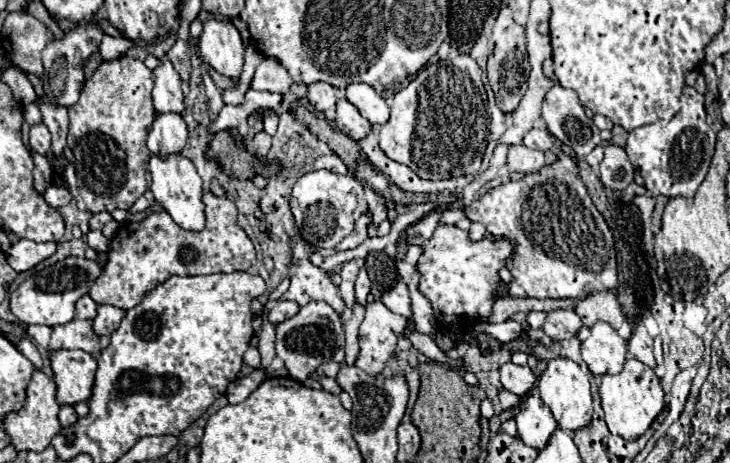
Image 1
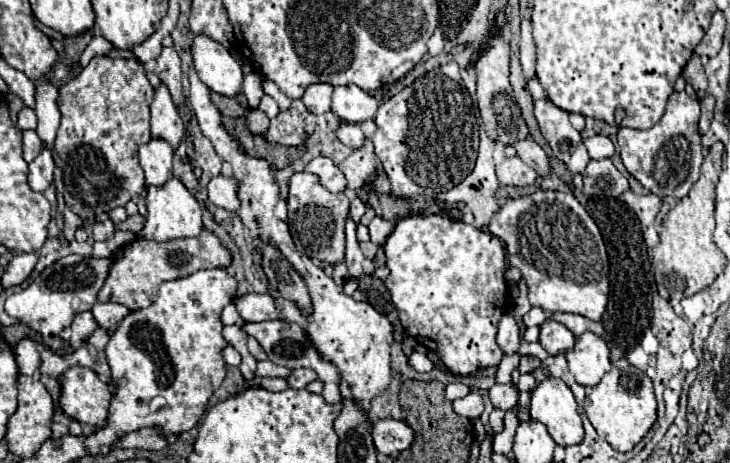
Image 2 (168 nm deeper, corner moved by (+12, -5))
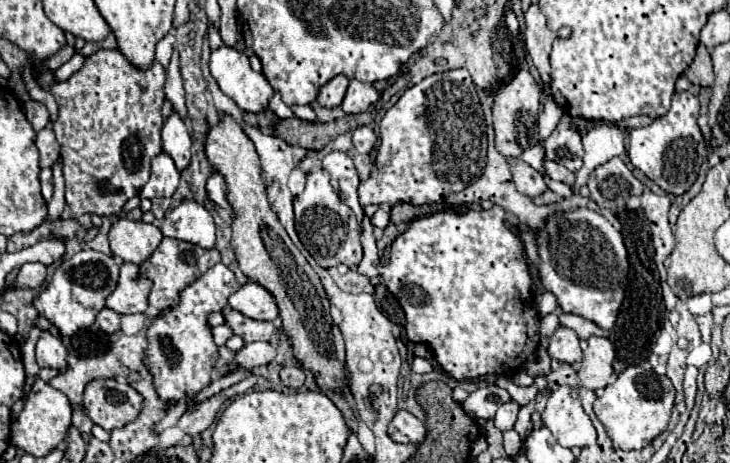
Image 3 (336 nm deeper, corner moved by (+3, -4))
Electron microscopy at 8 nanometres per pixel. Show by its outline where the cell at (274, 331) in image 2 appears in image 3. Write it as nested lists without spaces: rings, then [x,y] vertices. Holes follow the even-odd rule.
[[[225,307],[221,313],[223,313],[223,319],[225,319],[225,325],[235,335],[239,335],[245,343],[249,343],[249,341],[269,341],[269,337],[277,331],[273,323],[249,319],[249,317],[241,315],[239,311],[233,311],[231,307]]]

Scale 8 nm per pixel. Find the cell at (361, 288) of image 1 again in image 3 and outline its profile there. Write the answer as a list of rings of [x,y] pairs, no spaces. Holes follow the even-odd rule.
[[[333,151],[333,153],[325,155],[325,159],[323,159],[323,169],[331,175],[331,185],[333,185],[333,189],[335,189],[335,191],[341,195],[341,199],[353,209],[353,213],[357,215],[357,221],[361,221],[363,207],[359,205],[359,197],[357,197],[359,177],[357,177],[357,169],[355,169],[351,157],[349,157],[347,153]]]

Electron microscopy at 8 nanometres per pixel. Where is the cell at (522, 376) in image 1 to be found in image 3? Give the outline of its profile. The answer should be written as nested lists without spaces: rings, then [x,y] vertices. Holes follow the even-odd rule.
[[[511,401],[511,403],[503,403],[503,405],[497,409],[495,417],[493,417],[495,427],[497,427],[499,431],[503,431],[503,433],[509,431],[509,429],[513,429],[515,419],[517,419],[517,413],[519,413],[519,405],[517,405],[515,401]]]

